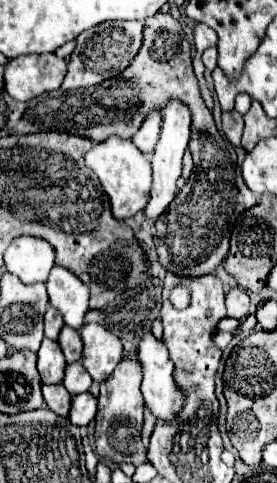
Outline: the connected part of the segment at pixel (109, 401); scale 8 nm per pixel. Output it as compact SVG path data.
M130 353L124 357L112 375L102 381L100 397L98 397L98 413L96 413L96 453L112 463L132 463L142 465L146 461L146 447L142 445L142 425L144 425L144 401L140 393L142 381L142 363L138 353Z

